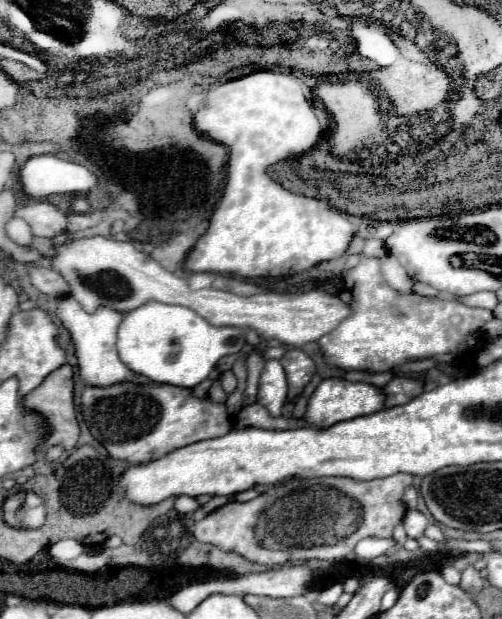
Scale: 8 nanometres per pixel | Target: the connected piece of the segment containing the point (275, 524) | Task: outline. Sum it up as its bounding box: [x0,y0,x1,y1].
[194,473,414,565]

